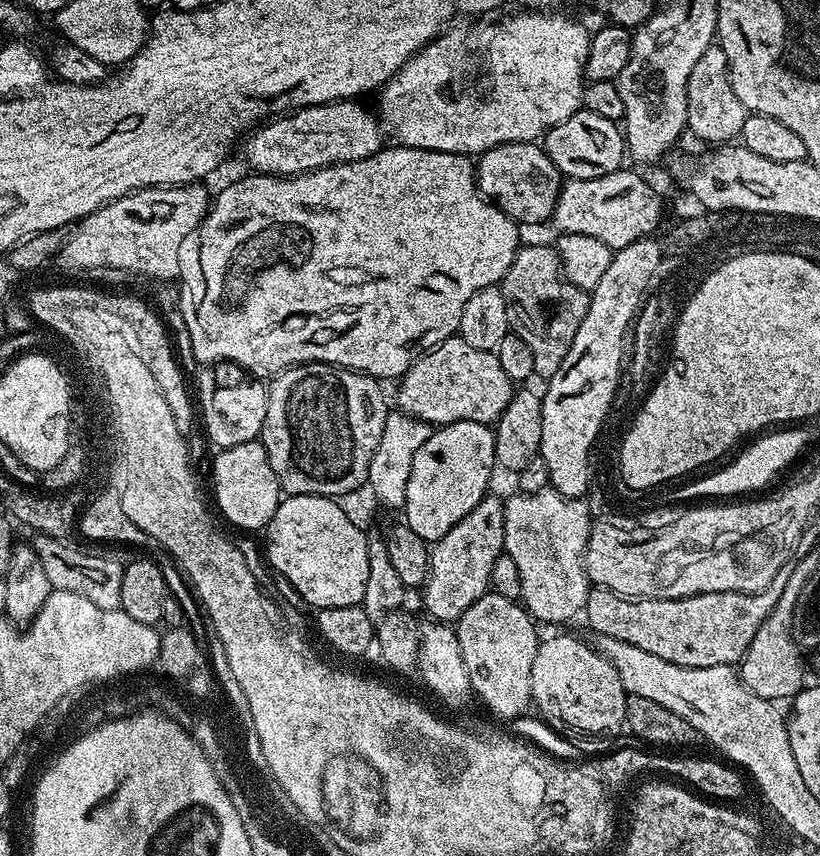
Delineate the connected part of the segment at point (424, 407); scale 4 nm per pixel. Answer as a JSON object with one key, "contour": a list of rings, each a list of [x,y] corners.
{"contour":[[[460,335],[451,336],[435,345],[425,356],[417,355],[408,366],[408,371],[399,377],[400,389],[396,392],[395,407],[406,416],[412,416],[415,420],[424,420],[433,426],[443,426],[454,422],[478,422],[489,426],[495,425],[506,406],[512,400],[514,382],[506,378],[502,366],[498,362],[495,352],[486,350],[474,350],[470,342],[466,342]]]}

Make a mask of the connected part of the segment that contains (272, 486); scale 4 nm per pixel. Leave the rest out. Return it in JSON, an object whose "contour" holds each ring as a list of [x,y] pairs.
{"contour":[[[255,439],[242,442],[242,446],[219,449],[215,454],[217,456],[212,464],[212,488],[216,491],[216,504],[220,507],[221,514],[240,528],[263,529],[272,521],[282,499],[280,483],[270,466],[270,458],[263,444]]]}

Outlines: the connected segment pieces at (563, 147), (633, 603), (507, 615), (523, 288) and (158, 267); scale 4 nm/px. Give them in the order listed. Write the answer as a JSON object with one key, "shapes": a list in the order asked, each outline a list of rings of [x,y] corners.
{"shapes":[[[[583,110],[575,112],[566,122],[554,126],[542,137],[544,152],[558,166],[561,177],[568,180],[589,180],[590,178],[602,178],[611,172],[621,171],[623,160],[626,160],[626,136],[621,125],[610,118],[601,118],[598,114],[590,114]]],[[[782,571],[774,578],[774,582],[770,582],[770,586],[761,592],[755,592],[754,594],[742,594],[741,592],[715,592],[714,594],[706,594],[703,592],[697,596],[687,596],[681,600],[629,600],[627,596],[614,594],[609,588],[592,586],[588,589],[586,606],[584,607],[582,616],[583,619],[588,619],[588,624],[593,628],[593,633],[596,636],[609,636],[610,638],[618,638],[622,642],[630,642],[630,646],[639,646],[642,650],[646,650],[650,654],[658,654],[658,658],[666,658],[666,662],[674,662],[678,666],[722,666],[723,664],[736,666],[739,665],[740,659],[746,654],[750,642],[754,642],[754,634],[758,634],[758,626],[762,626],[762,622],[766,622],[770,610],[774,610],[774,602],[778,602],[778,598],[782,594],[787,581],[788,572]]],[[[489,590],[461,614],[454,627],[473,693],[504,720],[522,715],[532,704],[534,654],[541,642],[541,637],[536,636],[537,621],[529,616],[527,608]]],[[[525,243],[520,247],[498,287],[502,298],[506,298],[508,327],[530,346],[536,376],[554,375],[562,366],[562,358],[566,358],[566,350],[570,350],[570,342],[574,342],[574,334],[578,334],[578,326],[582,326],[582,318],[586,318],[589,293],[565,278],[560,254],[551,243]]],[[[203,183],[179,184],[177,188],[139,188],[128,196],[111,200],[106,206],[94,210],[79,221],[67,233],[58,257],[68,272],[96,272],[99,268],[109,268],[112,272],[133,272],[136,276],[149,276],[158,282],[172,282],[180,268],[180,247],[188,235],[195,233],[210,207],[210,192]]]]}

